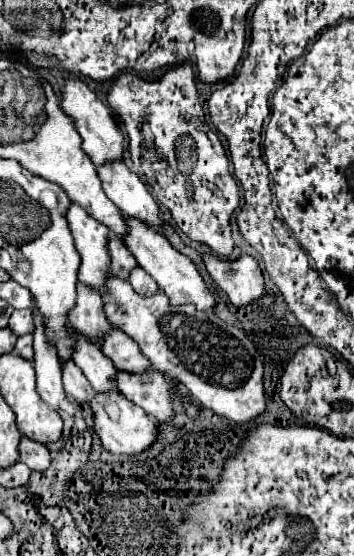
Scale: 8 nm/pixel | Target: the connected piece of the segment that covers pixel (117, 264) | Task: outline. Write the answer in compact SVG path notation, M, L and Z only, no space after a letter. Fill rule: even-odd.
M112 237L108 241L108 253L110 253L110 259L112 259L110 273L120 277L120 279L128 279L130 269L136 267L134 255L130 255L130 251L124 247L124 243L118 237Z

